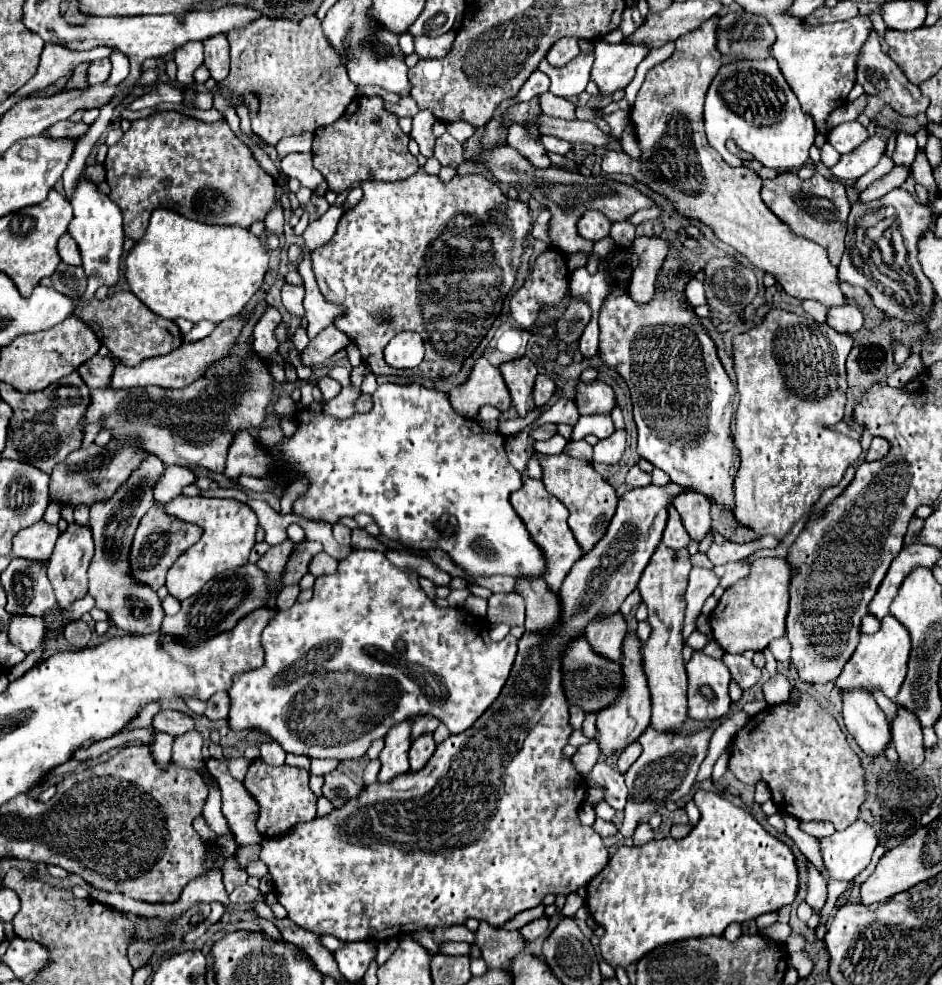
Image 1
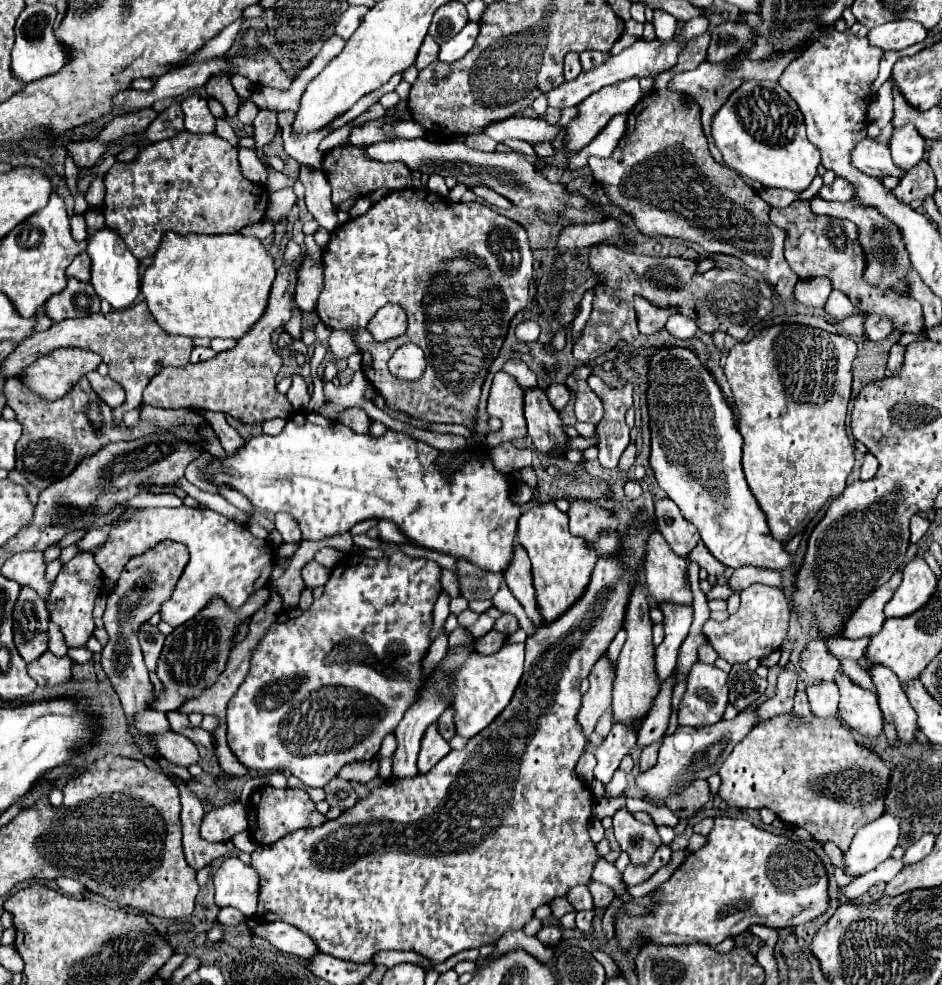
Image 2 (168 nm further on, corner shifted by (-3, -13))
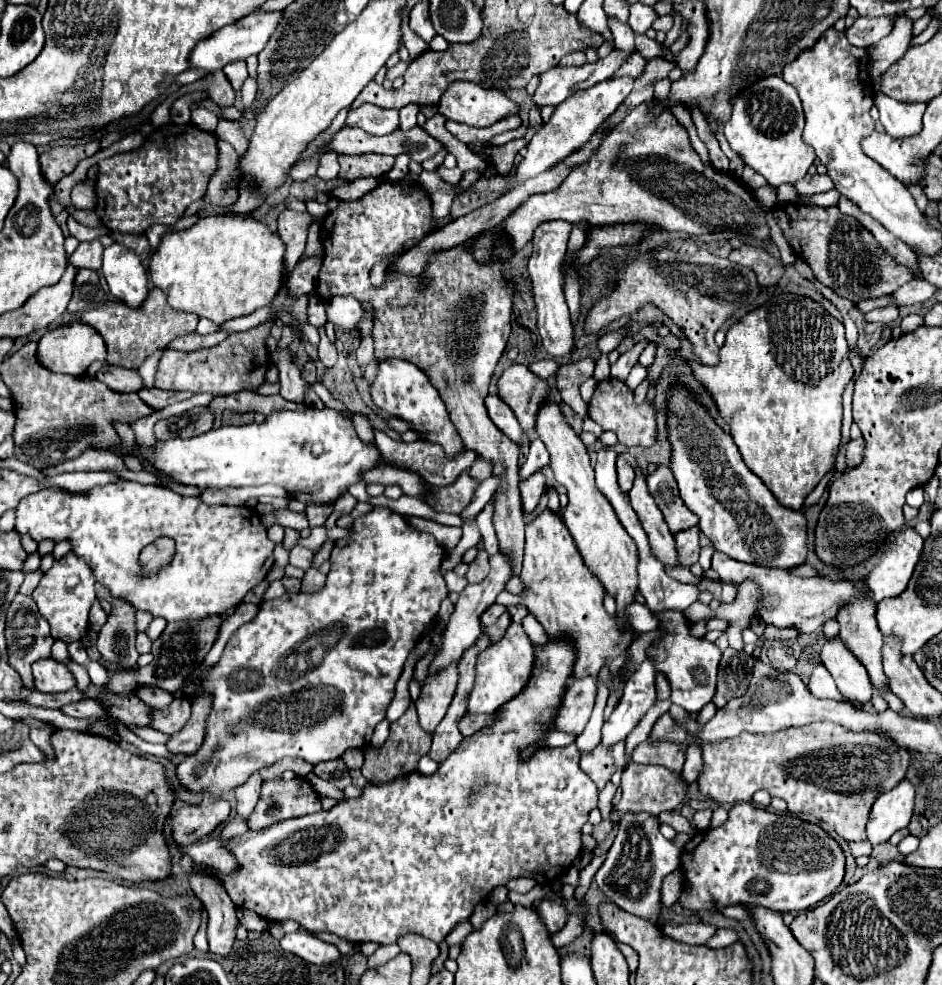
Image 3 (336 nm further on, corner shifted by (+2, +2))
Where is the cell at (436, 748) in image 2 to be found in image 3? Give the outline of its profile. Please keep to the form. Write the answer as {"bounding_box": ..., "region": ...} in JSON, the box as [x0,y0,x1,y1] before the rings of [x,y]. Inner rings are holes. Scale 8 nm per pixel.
{"bounding_box":[415,665,459,733],"region":[[[449,665],[447,669],[441,669],[439,673],[425,679],[421,695],[415,705],[419,713],[419,723],[427,733],[433,733],[435,727],[445,717],[455,695],[457,679],[459,679],[457,665]]]}

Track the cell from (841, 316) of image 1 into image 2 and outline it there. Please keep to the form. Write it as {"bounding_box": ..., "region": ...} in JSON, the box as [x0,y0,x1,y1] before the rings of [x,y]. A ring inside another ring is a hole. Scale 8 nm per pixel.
{"bounding_box":[864,316,892,340],"region":[[[868,316],[864,322],[864,336],[868,340],[882,340],[892,334],[892,322],[880,316]]]}

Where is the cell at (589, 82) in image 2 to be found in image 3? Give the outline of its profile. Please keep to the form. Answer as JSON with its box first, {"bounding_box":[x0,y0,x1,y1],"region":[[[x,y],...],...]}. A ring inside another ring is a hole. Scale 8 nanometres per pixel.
{"bounding_box":[533,51,629,107],"region":[[[613,51],[603,61],[587,63],[583,67],[563,69],[557,65],[555,69],[549,69],[539,77],[539,87],[533,95],[533,101],[539,107],[545,107],[545,105],[557,107],[575,91],[589,89],[589,87],[609,79],[623,65],[623,61],[627,57],[629,57],[629,53]]]}

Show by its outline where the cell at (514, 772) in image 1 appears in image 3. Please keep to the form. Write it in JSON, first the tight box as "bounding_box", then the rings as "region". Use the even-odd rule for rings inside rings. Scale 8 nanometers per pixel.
{"bounding_box":[197,641,599,945],"region":[[[549,641],[541,649],[535,649],[535,655],[537,655],[535,673],[531,677],[529,689],[519,693],[519,697],[515,697],[515,701],[509,701],[507,705],[503,705],[503,709],[499,711],[499,721],[495,721],[493,729],[481,729],[479,733],[475,733],[475,737],[465,737],[459,743],[459,749],[455,749],[455,753],[451,753],[449,761],[443,761],[439,765],[439,771],[435,775],[427,777],[427,775],[421,775],[421,773],[409,773],[407,777],[395,779],[391,783],[367,785],[363,789],[361,797],[345,799],[345,801],[337,803],[331,811],[319,811],[319,813],[313,813],[313,815],[287,819],[283,823],[275,823],[275,825],[265,827],[261,831],[247,831],[245,835],[235,837],[227,843],[227,849],[237,857],[237,865],[239,865],[237,873],[233,873],[233,875],[217,873],[217,869],[213,869],[209,865],[199,865],[197,869],[201,869],[203,873],[209,873],[217,881],[221,881],[227,895],[231,897],[231,901],[239,909],[251,909],[251,911],[255,911],[261,917],[271,919],[271,921],[295,919],[307,931],[337,933],[337,935],[341,935],[341,937],[345,937],[353,943],[375,941],[379,945],[397,943],[397,939],[403,933],[421,933],[423,937],[427,937],[435,943],[441,943],[457,923],[471,917],[473,907],[477,903],[481,903],[495,887],[505,885],[507,881],[517,879],[517,877],[535,877],[539,881],[539,885],[545,885],[551,879],[557,879],[561,873],[565,873],[569,869],[571,861],[575,861],[575,857],[579,857],[581,827],[587,823],[589,813],[597,807],[599,789],[579,769],[579,749],[577,749],[577,745],[557,747],[557,749],[541,749],[531,757],[531,761],[527,761],[527,763],[519,761],[521,751],[525,751],[531,743],[535,743],[537,739],[541,739],[547,733],[547,725],[551,723],[551,717],[555,717],[555,709],[559,709],[559,697],[563,695],[563,689],[567,687],[567,681],[571,679],[571,661],[573,661],[573,657],[571,657],[571,649],[567,649],[567,645],[563,645],[559,641]]]}

